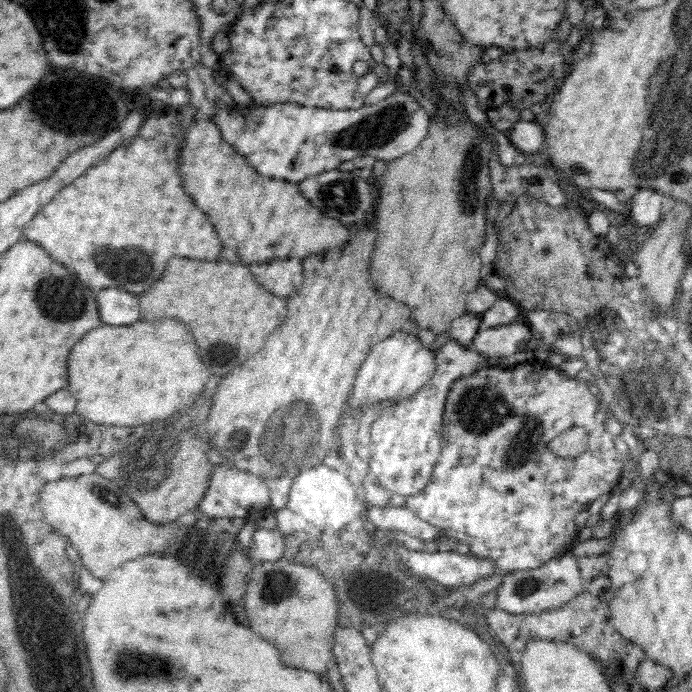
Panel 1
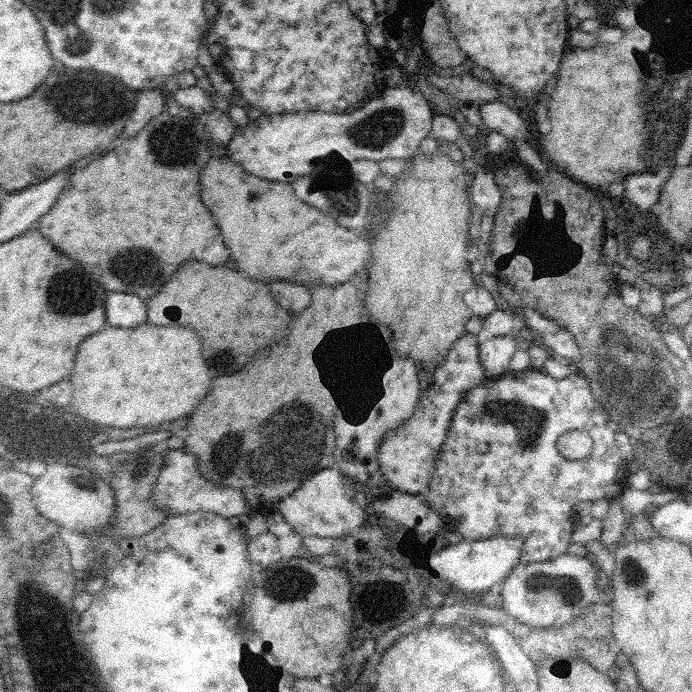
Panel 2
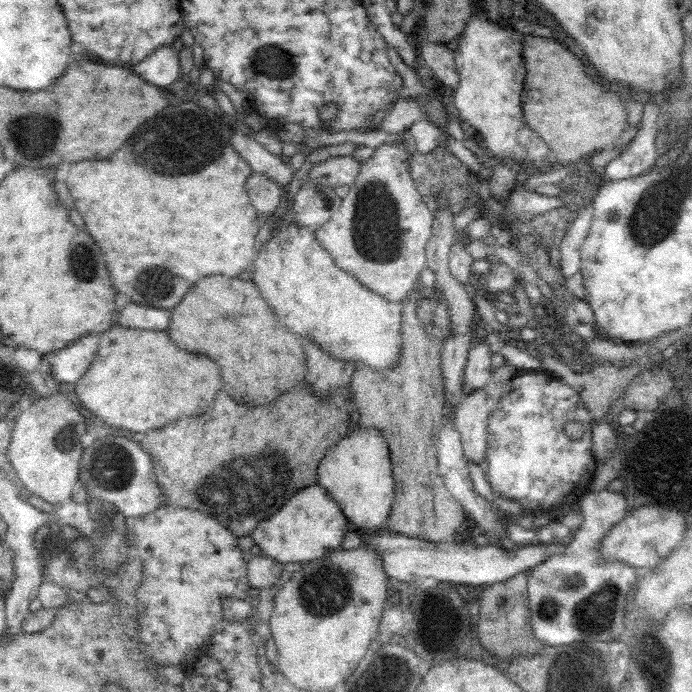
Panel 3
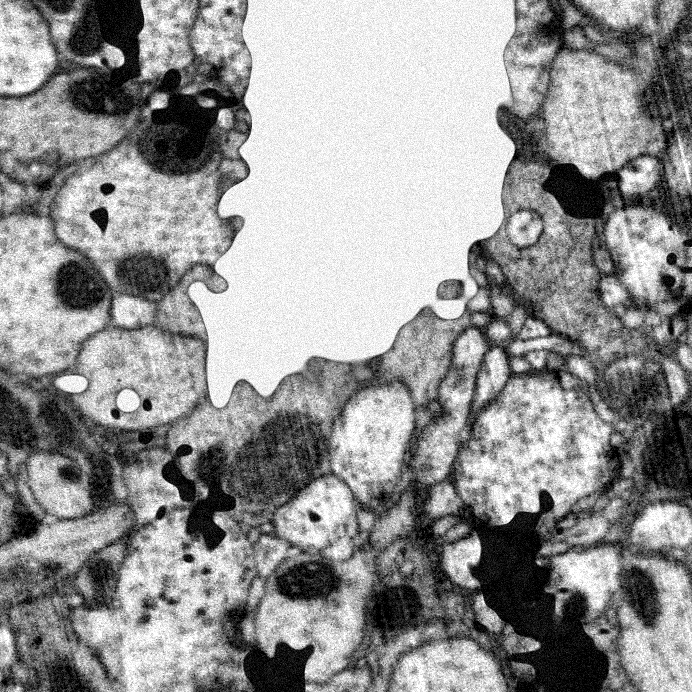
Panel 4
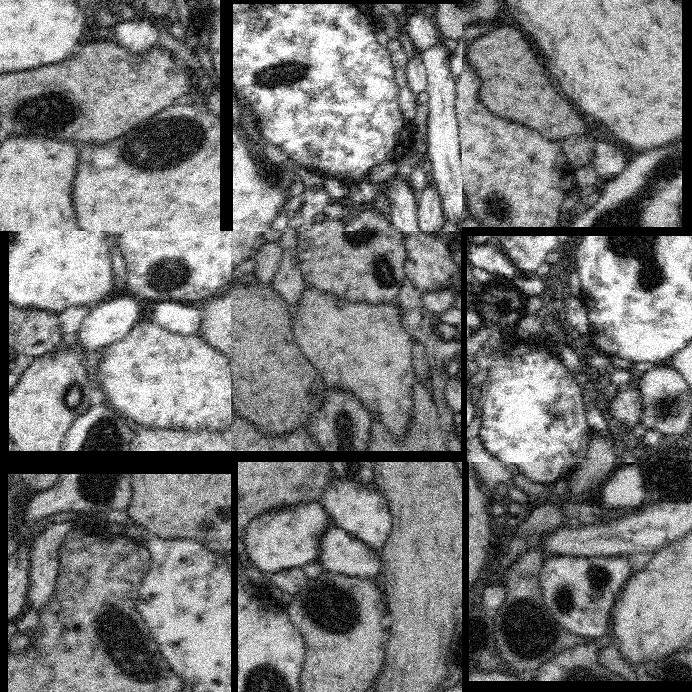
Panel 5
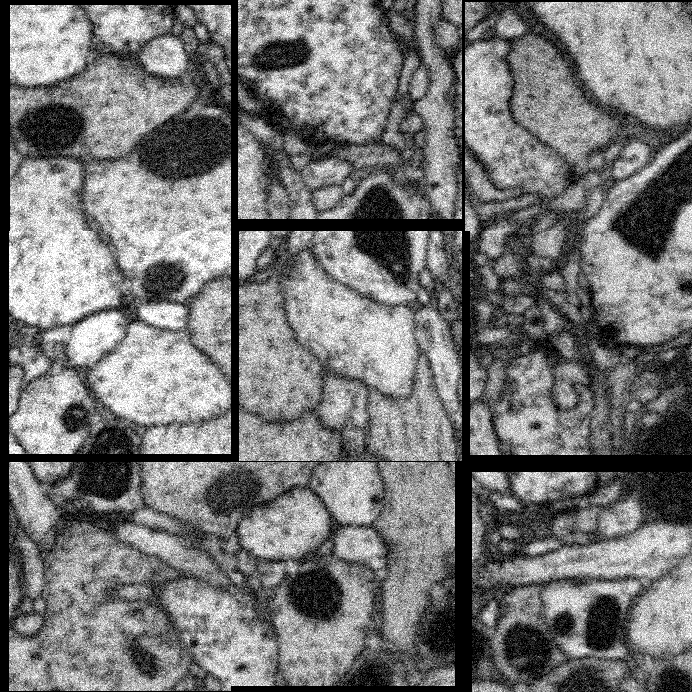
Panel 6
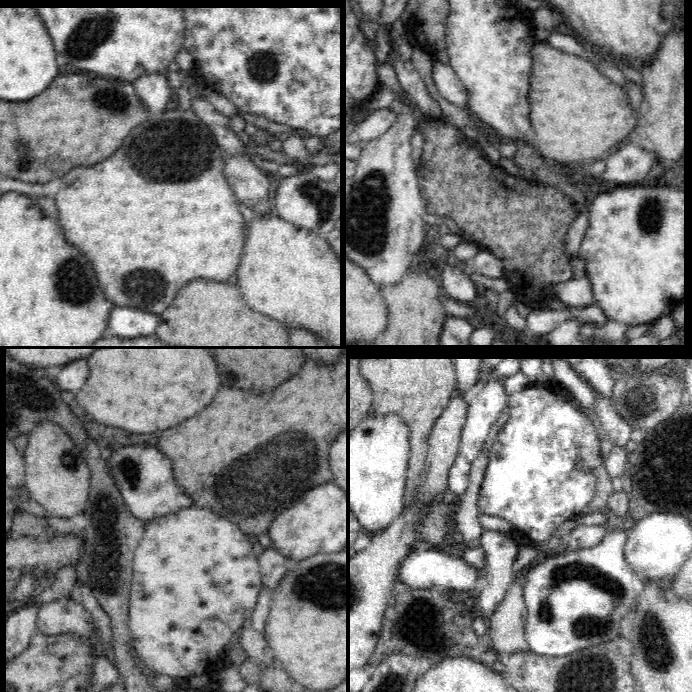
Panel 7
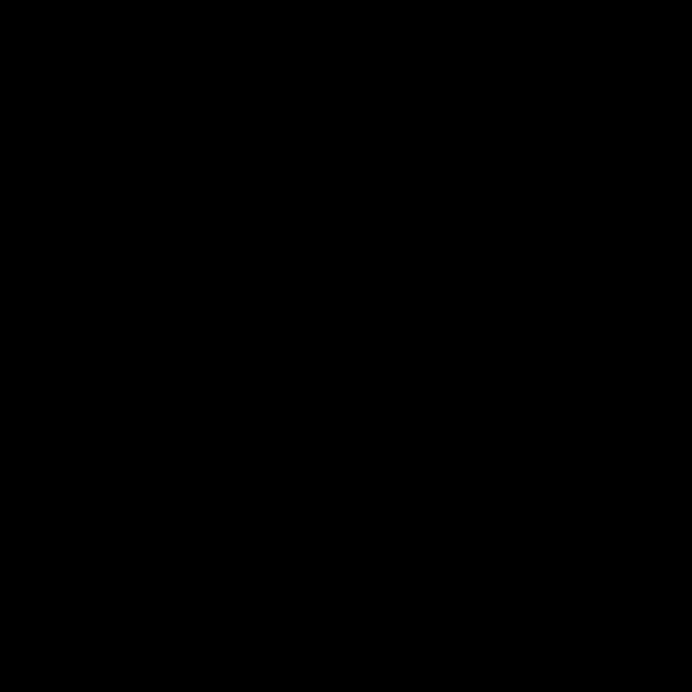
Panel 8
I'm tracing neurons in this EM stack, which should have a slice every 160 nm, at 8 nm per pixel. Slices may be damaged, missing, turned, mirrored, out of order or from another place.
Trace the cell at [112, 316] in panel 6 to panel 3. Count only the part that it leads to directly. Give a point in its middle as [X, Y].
[72, 363]

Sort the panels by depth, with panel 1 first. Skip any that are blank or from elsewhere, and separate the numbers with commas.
1, 2, 4, 7, 3, 6, 5

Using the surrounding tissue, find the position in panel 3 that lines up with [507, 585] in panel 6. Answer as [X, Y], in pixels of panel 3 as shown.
[496, 575]

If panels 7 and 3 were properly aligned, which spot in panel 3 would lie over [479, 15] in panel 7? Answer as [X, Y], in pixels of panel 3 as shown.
[487, 16]

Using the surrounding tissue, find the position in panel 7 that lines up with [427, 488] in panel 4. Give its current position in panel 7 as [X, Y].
[431, 500]

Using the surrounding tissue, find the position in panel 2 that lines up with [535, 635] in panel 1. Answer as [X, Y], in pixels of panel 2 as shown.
[535, 635]

